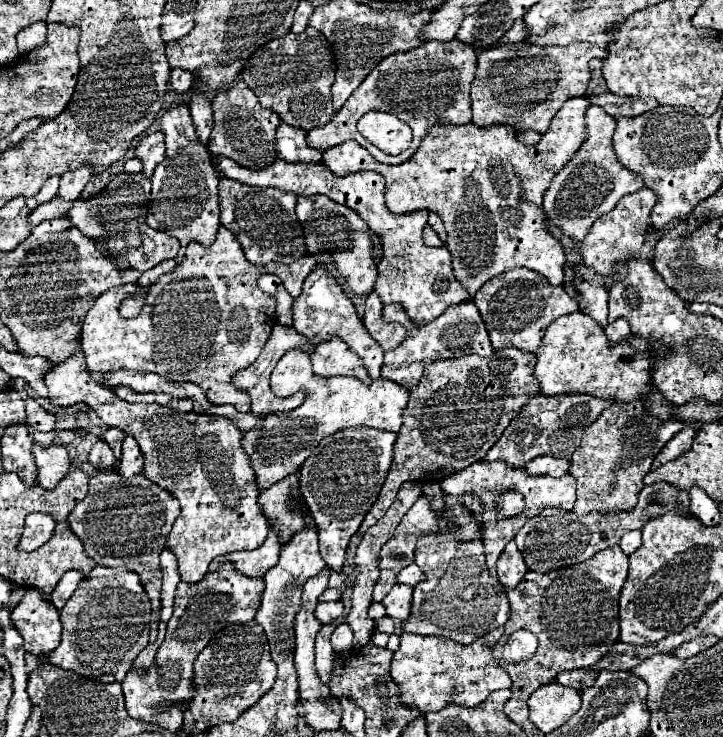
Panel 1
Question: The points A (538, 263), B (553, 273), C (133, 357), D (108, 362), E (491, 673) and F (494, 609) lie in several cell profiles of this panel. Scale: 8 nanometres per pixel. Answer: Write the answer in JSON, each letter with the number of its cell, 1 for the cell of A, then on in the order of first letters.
{"A":1,"B":1,"C":2,"D":2,"E":3,"F":4}

